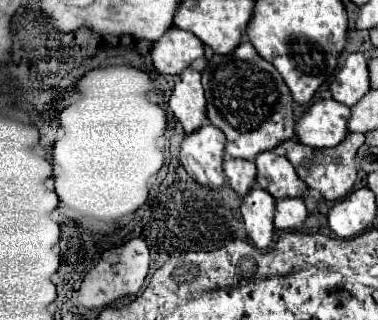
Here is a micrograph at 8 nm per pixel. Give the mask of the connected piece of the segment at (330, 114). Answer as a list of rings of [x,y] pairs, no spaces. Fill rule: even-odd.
[[[318,100],[296,122],[298,140],[312,148],[332,148],[348,136],[350,108],[336,100]]]

